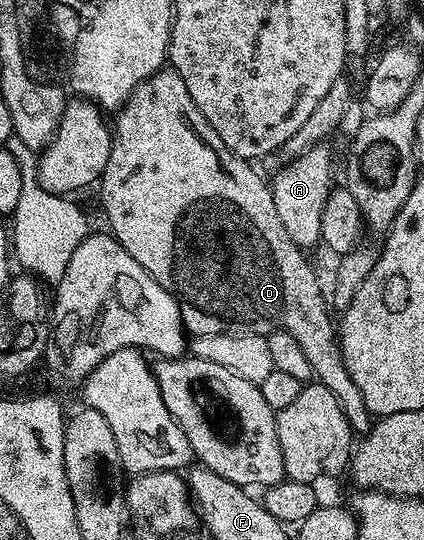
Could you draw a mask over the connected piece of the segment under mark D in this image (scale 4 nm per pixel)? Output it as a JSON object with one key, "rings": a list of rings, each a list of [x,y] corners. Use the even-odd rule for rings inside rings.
{"rings":[[[163,68],[156,71],[148,80],[144,80],[128,96],[128,100],[123,104],[121,110],[117,111],[115,122],[112,122],[112,141],[110,143],[110,155],[108,164],[104,168],[100,179],[102,186],[102,210],[106,213],[106,218],[110,221],[109,229],[112,231],[114,239],[125,248],[128,256],[156,280],[174,298],[178,299],[182,326],[185,327],[187,335],[190,336],[220,336],[221,334],[260,334],[267,336],[274,330],[283,330],[292,334],[293,339],[300,344],[301,351],[308,358],[308,364],[313,370],[313,377],[340,400],[340,408],[344,412],[355,435],[365,436],[369,434],[372,425],[372,415],[368,407],[364,404],[364,396],[360,396],[360,388],[356,388],[356,383],[352,376],[348,376],[348,368],[344,364],[342,349],[338,344],[335,319],[330,319],[332,315],[331,307],[328,305],[327,295],[322,295],[322,286],[318,283],[318,274],[310,267],[310,262],[305,258],[303,251],[288,236],[284,229],[284,223],[280,220],[280,215],[276,213],[276,200],[272,200],[270,182],[262,179],[253,170],[251,163],[245,158],[238,158],[216,136],[212,124],[204,120],[200,108],[192,104],[192,96],[188,96],[188,87],[184,80],[173,68]]]}

